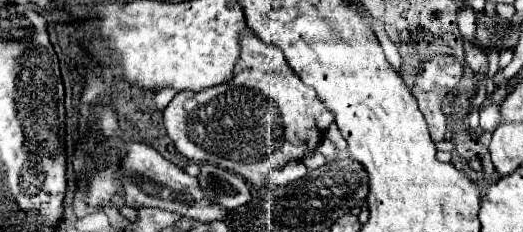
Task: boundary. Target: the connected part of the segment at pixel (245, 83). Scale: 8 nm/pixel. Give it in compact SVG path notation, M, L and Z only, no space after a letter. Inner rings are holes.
M247 27L241 33L241 55L235 65L235 77L223 85L201 89L199 93L177 93L175 99L163 111L163 123L173 139L177 151L187 159L213 163L243 177L253 187L267 187L267 175L271 169L281 169L287 161L301 161L315 153L325 131L335 121L335 115L325 109L315 89L305 85L295 71L287 65L283 51L275 45L267 45Z

